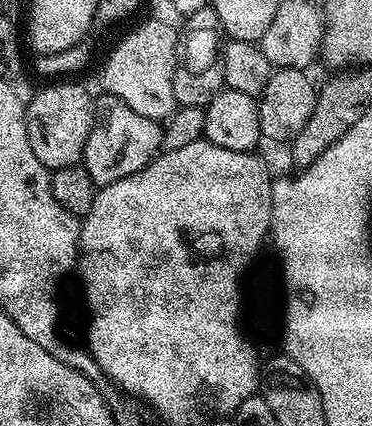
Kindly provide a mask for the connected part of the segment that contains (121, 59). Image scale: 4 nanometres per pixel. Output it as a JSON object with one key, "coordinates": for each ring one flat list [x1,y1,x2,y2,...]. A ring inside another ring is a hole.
{"coordinates":[[151,19,140,27,135,27,111,52,103,63,103,88,108,95,117,97,141,113,156,121,166,121,175,114,177,104,173,93,173,77,179,68,181,35,167,23]]}

